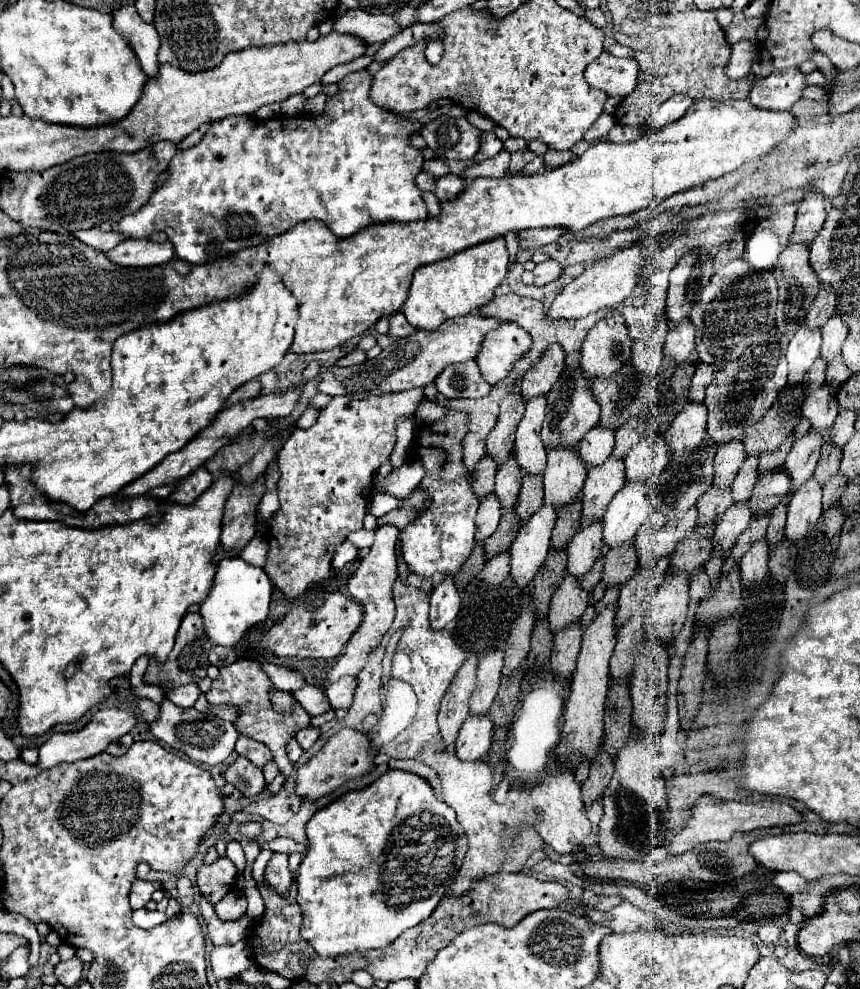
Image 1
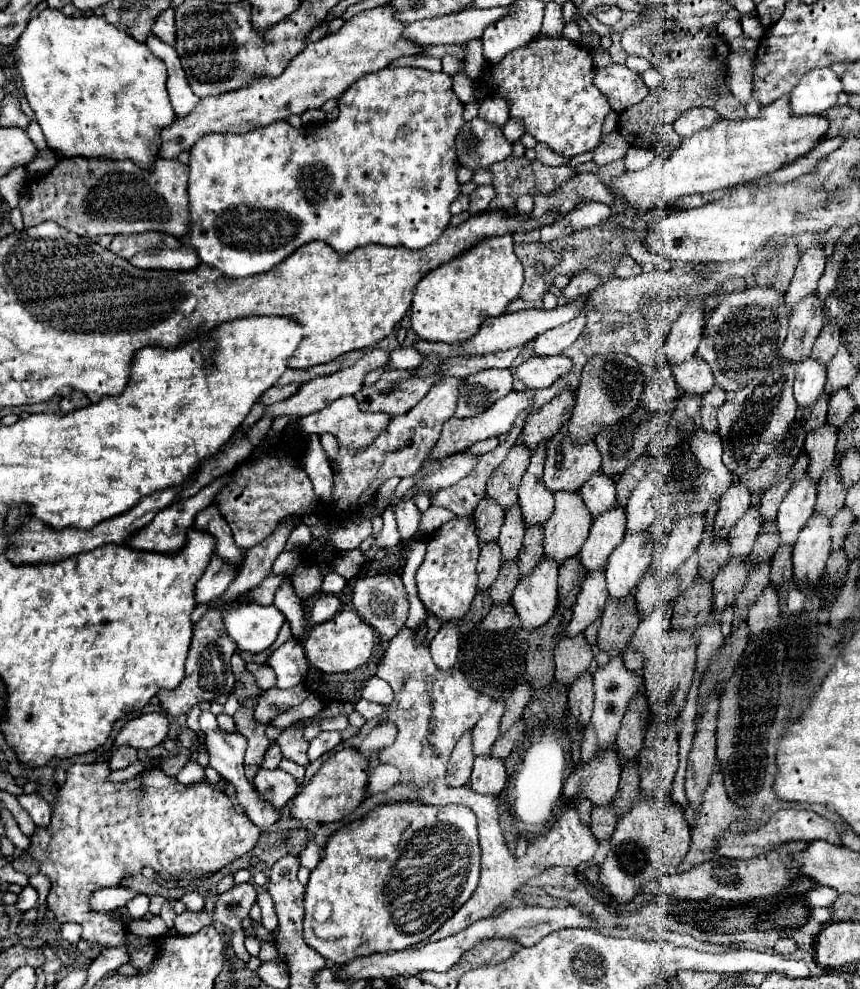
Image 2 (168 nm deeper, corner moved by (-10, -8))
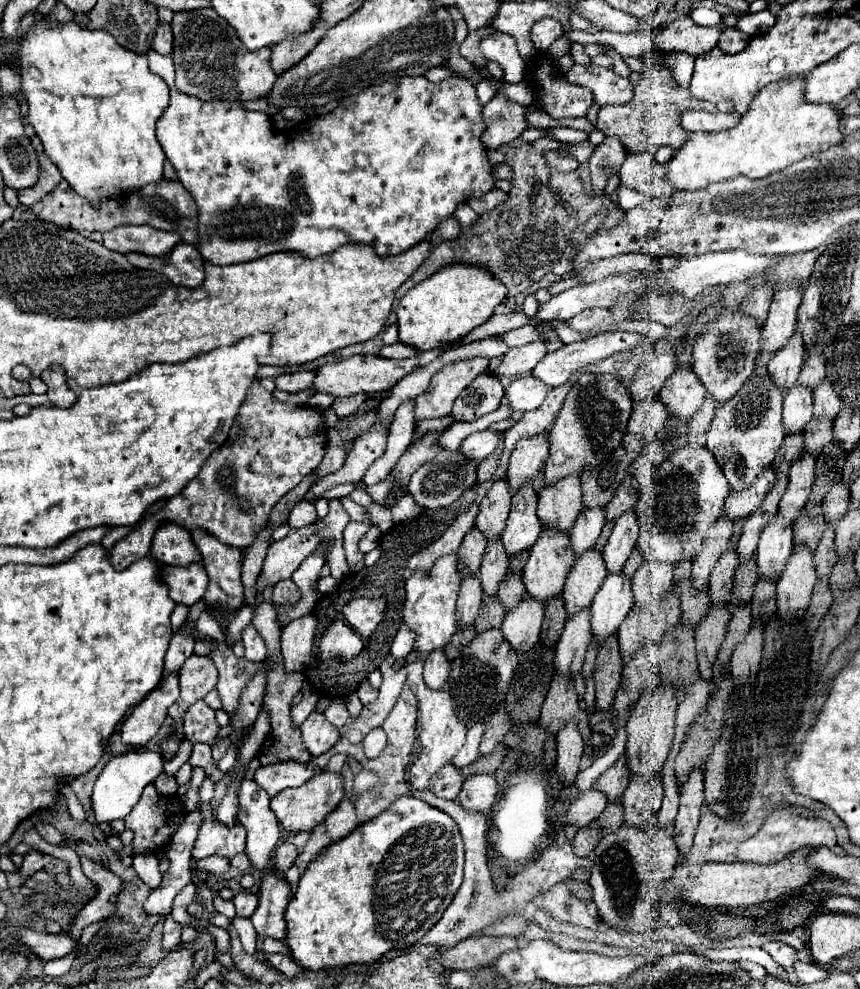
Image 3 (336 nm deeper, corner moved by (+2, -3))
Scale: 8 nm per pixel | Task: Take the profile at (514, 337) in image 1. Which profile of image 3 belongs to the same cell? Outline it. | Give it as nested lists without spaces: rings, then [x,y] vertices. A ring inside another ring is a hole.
[[[605,332],[605,334],[599,334],[599,336],[593,336],[589,340],[583,340],[583,342],[573,342],[573,344],[563,344],[559,350],[555,352],[549,352],[547,356],[541,358],[541,362],[533,368],[533,376],[537,380],[541,380],[543,384],[549,384],[549,386],[561,386],[563,382],[567,382],[567,378],[579,370],[581,366],[585,364],[591,364],[591,362],[597,362],[597,360],[603,360],[615,352],[621,352],[621,350],[629,350],[641,342],[649,340],[647,336],[641,336],[641,334],[627,334],[627,332]]]

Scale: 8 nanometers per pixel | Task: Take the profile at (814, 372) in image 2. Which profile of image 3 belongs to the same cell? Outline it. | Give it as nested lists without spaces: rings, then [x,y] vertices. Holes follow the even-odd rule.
[[[795,384],[793,388],[789,388],[789,392],[785,394],[785,400],[783,400],[785,434],[803,430],[811,418],[813,418],[811,390],[801,388],[801,384]]]

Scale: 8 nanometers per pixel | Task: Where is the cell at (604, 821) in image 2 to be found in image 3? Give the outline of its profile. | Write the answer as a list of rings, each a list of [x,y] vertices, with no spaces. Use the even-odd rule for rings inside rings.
[[[593,822],[593,824],[585,826],[585,828],[579,828],[577,836],[573,840],[575,854],[577,856],[589,856],[593,852],[593,848],[599,844],[601,836],[603,836],[603,828],[597,822]]]

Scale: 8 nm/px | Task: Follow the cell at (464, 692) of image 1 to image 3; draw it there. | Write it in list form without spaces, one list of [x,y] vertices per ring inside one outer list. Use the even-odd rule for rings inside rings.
[[[453,764],[441,766],[441,770],[431,778],[429,790],[439,796],[439,798],[457,798],[461,784],[463,784],[463,774],[461,770],[453,768]]]

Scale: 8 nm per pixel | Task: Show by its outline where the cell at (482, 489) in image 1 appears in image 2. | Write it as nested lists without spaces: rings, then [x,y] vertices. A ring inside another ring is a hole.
[[[487,497],[485,501],[481,501],[481,505],[477,507],[477,513],[473,515],[475,531],[481,545],[485,545],[485,541],[487,543],[497,541],[501,525],[503,525],[503,517],[505,513],[501,513],[501,509],[497,509],[497,505],[493,505]]]

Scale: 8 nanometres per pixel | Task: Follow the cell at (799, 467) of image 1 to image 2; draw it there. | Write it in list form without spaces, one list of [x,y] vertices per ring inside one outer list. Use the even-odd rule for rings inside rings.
[[[803,477],[791,487],[791,491],[787,493],[777,513],[781,545],[793,547],[797,543],[799,531],[805,527],[807,519],[813,515],[815,497],[817,497],[817,485],[809,485],[809,477]]]

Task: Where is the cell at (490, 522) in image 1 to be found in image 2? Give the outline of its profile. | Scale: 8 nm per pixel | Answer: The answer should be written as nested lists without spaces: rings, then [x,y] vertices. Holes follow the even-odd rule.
[[[487,543],[481,547],[479,563],[477,563],[477,591],[489,591],[489,587],[495,583],[497,573],[501,569],[501,555],[497,549],[497,543]]]

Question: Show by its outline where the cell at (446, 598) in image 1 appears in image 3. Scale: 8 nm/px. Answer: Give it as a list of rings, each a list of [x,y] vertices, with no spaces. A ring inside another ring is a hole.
[[[437,648],[437,652],[431,652],[423,664],[425,664],[425,682],[429,684],[429,688],[443,688],[449,674],[449,660],[445,656],[445,650]]]

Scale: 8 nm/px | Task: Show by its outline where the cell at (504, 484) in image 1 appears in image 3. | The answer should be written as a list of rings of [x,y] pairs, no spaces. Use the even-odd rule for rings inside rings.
[[[487,540],[487,548],[483,554],[483,562],[479,568],[479,578],[481,578],[481,586],[483,592],[487,596],[495,596],[499,582],[503,580],[503,576],[509,570],[509,556],[501,544],[501,540]]]

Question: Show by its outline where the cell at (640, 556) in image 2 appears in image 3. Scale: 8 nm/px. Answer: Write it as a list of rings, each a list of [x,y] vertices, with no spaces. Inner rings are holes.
[[[625,570],[621,572],[607,572],[605,582],[597,590],[593,604],[591,604],[591,626],[595,644],[601,644],[607,636],[615,634],[621,620],[633,608],[633,592],[631,580],[627,578]]]

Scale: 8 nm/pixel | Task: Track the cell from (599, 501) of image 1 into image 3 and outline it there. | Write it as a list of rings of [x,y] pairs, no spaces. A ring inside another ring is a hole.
[[[595,546],[583,552],[581,556],[577,556],[573,568],[569,570],[563,592],[567,614],[575,614],[581,608],[591,606],[593,596],[601,586],[605,574],[607,568],[605,568],[603,552],[599,552]]]

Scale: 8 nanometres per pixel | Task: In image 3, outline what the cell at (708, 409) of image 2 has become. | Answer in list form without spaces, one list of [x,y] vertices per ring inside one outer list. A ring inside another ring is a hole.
[[[705,396],[705,404],[699,408],[697,416],[693,416],[693,420],[689,422],[689,444],[691,446],[705,446],[705,434],[707,434],[707,426],[715,414],[715,400],[713,396]]]

